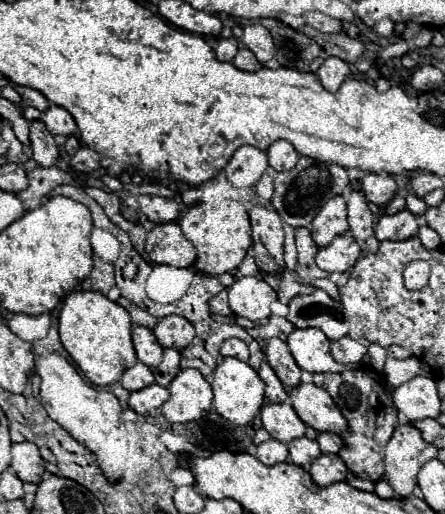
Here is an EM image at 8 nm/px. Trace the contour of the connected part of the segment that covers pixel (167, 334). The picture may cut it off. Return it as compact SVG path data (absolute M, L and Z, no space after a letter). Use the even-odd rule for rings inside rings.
M168 315L160 319L152 329L152 333L162 345L162 349L176 349L176 351L184 351L196 337L194 325L180 315Z

